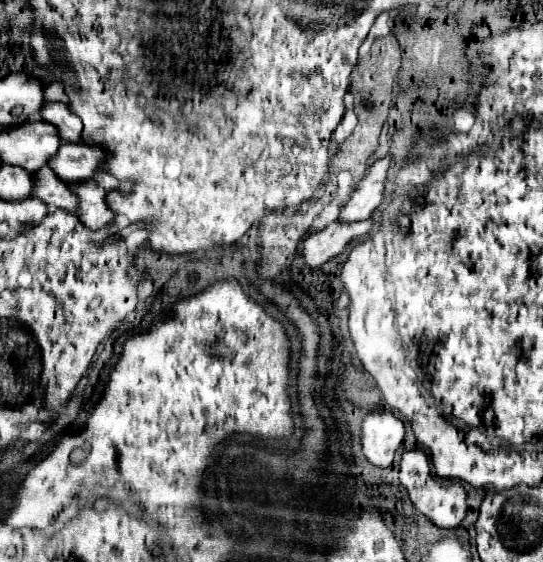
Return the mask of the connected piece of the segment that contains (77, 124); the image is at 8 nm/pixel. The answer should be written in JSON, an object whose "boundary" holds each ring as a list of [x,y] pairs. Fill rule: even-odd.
{"boundary":[[[44,100],[42,108],[40,108],[40,116],[46,124],[52,124],[58,130],[60,140],[66,142],[80,142],[80,132],[82,132],[82,122],[78,116],[70,114],[68,104],[60,104],[60,102],[50,102]]]}

